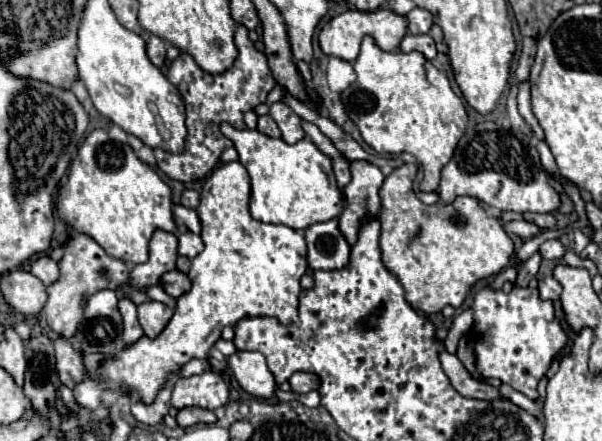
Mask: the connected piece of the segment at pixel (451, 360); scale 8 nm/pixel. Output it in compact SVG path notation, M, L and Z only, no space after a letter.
M442 350L440 352L440 364L444 368L444 374L448 376L450 384L456 388L456 392L460 392L462 396L468 398L480 398L480 400L494 400L500 396L500 392L484 382L474 380L468 370L462 366L462 362L458 360L458 356Z

